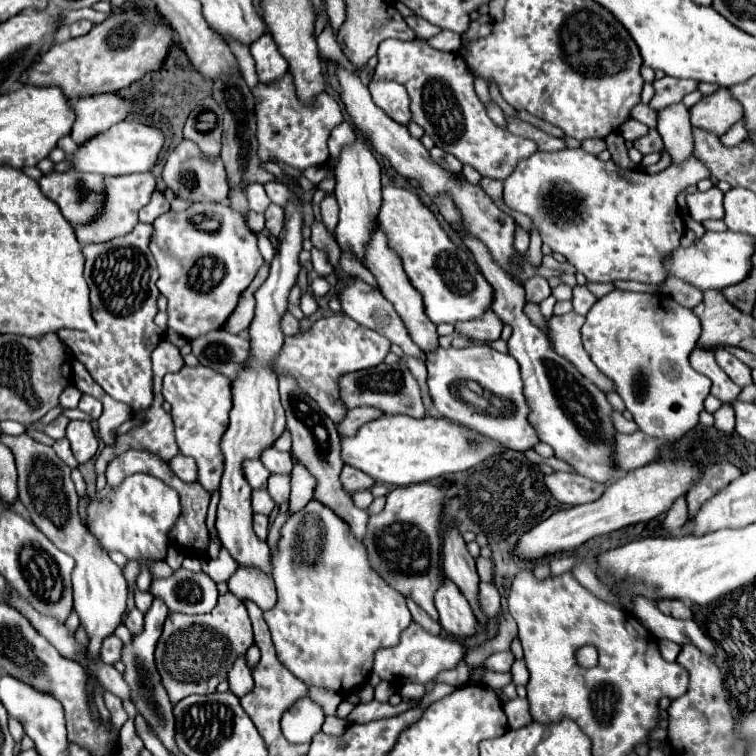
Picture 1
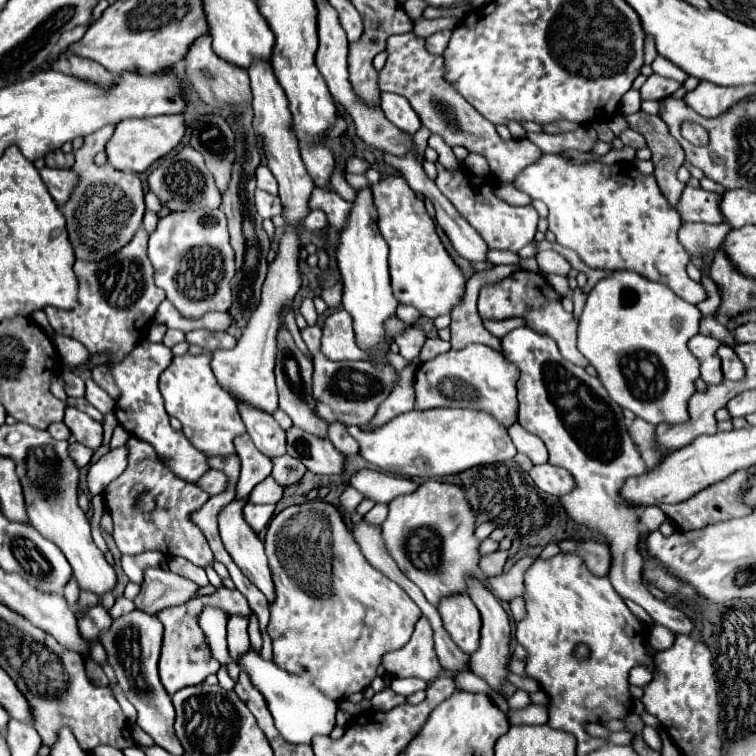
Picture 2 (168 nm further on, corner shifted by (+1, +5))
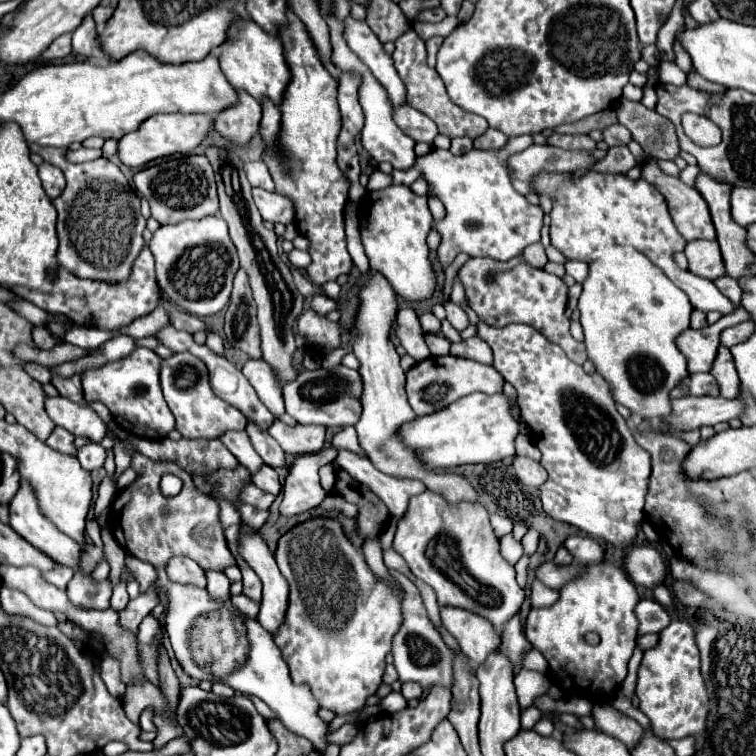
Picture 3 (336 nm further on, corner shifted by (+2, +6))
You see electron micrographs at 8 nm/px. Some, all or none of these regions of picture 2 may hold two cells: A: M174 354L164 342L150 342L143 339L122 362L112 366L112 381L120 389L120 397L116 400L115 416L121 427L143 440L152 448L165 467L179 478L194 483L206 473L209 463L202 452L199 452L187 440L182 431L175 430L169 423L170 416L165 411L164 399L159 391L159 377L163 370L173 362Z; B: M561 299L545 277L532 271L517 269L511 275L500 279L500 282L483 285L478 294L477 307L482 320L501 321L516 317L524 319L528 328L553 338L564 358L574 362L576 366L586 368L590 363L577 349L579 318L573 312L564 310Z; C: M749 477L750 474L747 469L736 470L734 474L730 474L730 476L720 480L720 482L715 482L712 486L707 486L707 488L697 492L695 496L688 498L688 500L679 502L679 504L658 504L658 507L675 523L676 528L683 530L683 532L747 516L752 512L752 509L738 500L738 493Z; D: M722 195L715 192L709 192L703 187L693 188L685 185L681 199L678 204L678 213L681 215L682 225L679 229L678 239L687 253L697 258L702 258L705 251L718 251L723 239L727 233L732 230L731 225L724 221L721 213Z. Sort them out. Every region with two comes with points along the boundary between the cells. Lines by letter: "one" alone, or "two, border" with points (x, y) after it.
A: one
B: one
C: one
D: two, border (724, 221), (714, 224), (703, 221), (684, 221), (682, 223)

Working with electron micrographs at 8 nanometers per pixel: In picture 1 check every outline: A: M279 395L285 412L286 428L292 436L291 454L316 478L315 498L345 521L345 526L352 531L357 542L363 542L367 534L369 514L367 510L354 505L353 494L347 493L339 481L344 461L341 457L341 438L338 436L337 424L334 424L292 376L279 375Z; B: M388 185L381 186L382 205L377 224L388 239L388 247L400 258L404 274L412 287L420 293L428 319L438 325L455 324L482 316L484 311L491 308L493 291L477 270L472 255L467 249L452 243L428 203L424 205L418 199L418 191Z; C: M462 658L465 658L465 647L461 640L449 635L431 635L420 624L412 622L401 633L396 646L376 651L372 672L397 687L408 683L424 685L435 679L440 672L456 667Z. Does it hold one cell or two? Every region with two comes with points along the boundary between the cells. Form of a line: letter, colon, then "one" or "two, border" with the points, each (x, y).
A: one
B: one
C: one

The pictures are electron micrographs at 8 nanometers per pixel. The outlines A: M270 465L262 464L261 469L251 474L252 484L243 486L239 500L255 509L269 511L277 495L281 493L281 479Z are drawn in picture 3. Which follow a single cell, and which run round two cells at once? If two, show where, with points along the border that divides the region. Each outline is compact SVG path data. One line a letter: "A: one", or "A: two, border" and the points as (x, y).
A: two, border (252, 484), (255, 484), (262, 491), (276, 495)

